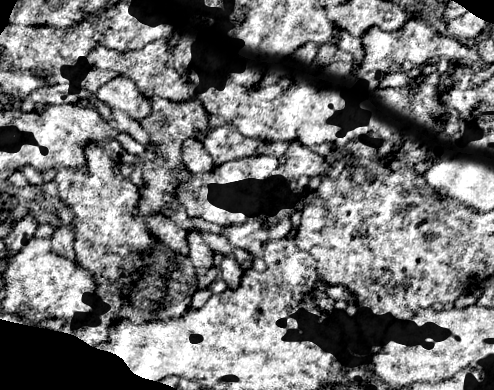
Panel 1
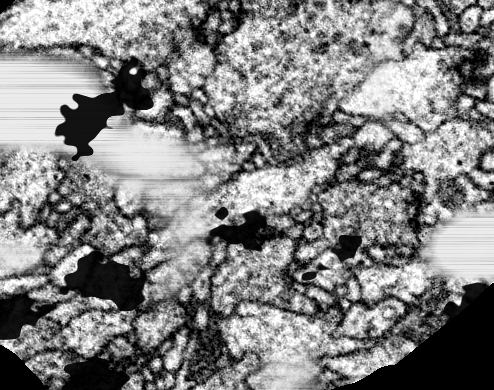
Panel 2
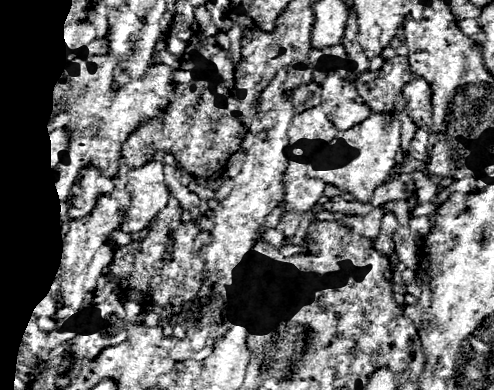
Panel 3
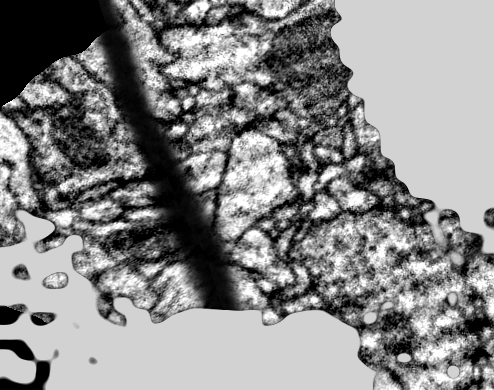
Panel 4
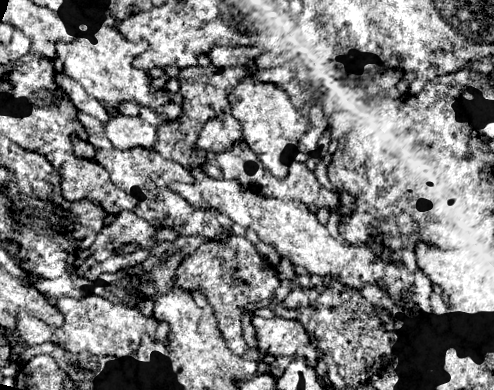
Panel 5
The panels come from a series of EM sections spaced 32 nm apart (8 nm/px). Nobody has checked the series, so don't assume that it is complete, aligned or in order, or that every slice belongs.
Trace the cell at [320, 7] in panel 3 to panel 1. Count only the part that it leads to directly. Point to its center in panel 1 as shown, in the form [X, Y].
[119, 93]

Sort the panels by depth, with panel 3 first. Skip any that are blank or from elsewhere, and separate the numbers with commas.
3, 4, 5, 2, 1

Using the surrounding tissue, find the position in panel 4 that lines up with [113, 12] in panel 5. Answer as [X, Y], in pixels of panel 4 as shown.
[160, 12]

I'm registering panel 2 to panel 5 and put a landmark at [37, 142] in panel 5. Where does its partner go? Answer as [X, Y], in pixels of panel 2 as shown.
[30, 345]

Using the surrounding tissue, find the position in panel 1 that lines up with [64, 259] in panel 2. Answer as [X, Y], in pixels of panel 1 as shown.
[121, 107]

